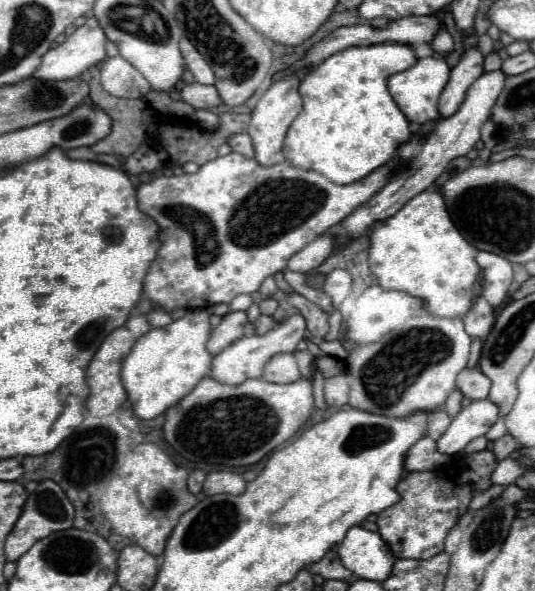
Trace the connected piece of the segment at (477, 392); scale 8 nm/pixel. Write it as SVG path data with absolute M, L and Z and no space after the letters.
M467 367L457 377L457 387L469 399L487 399L489 389L491 389L491 379L485 373L481 373L479 369L469 369Z

